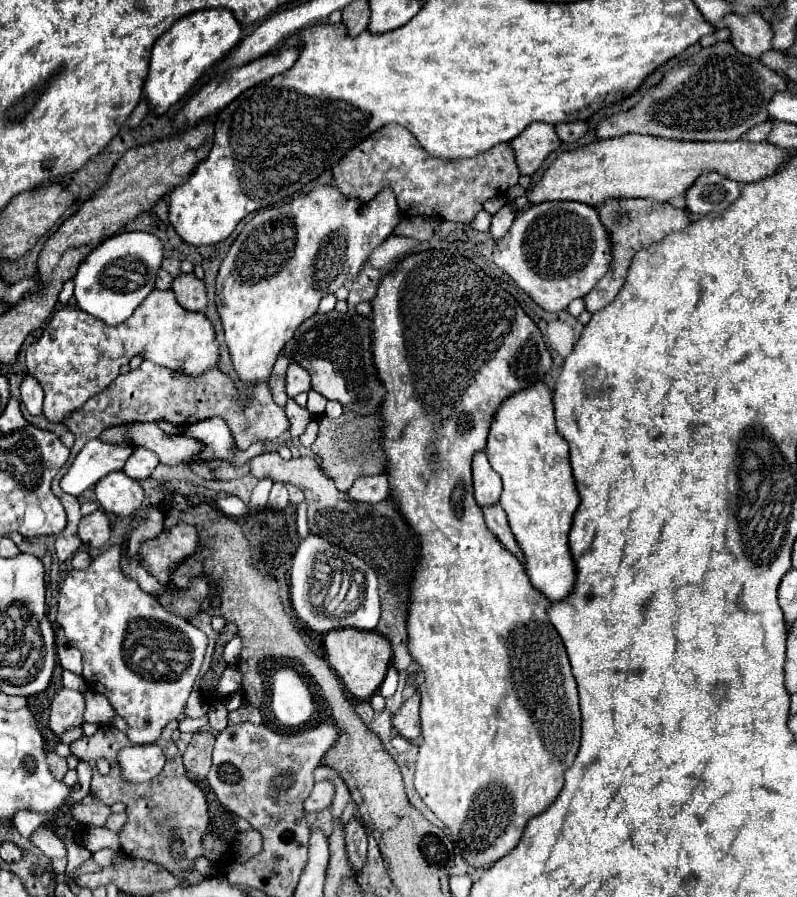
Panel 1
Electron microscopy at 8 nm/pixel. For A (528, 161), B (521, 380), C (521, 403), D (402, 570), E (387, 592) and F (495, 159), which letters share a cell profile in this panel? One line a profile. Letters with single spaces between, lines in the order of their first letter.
A
B
C
D E
F

